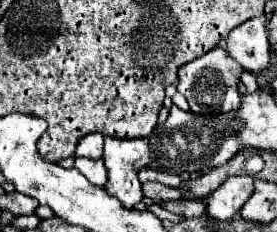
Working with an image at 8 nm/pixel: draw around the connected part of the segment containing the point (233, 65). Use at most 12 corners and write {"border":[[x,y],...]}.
{"border":[[222,46],[178,70],[196,114],[238,110],[242,66]]}

